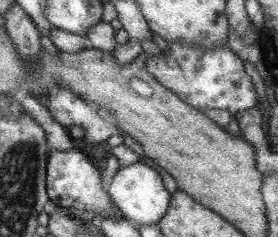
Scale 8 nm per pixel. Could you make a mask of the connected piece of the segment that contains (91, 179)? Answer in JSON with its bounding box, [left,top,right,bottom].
[45,148,121,216]

